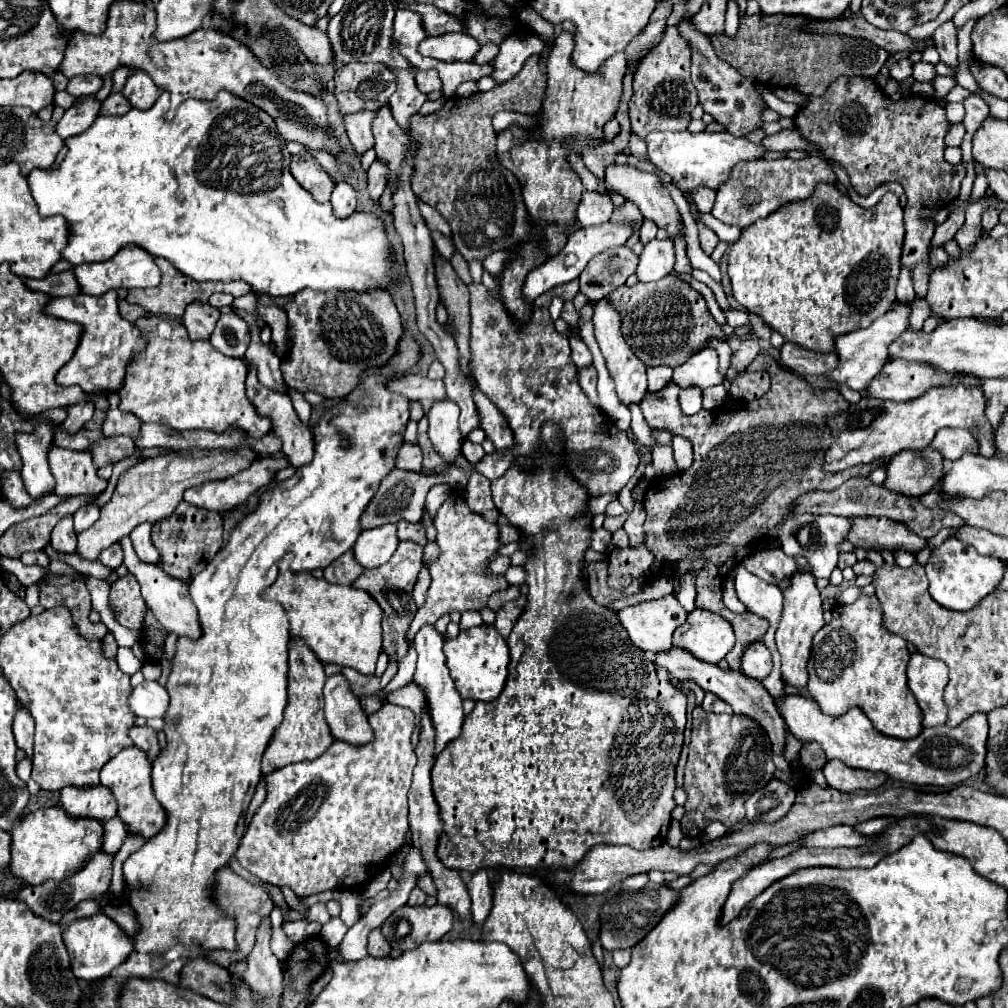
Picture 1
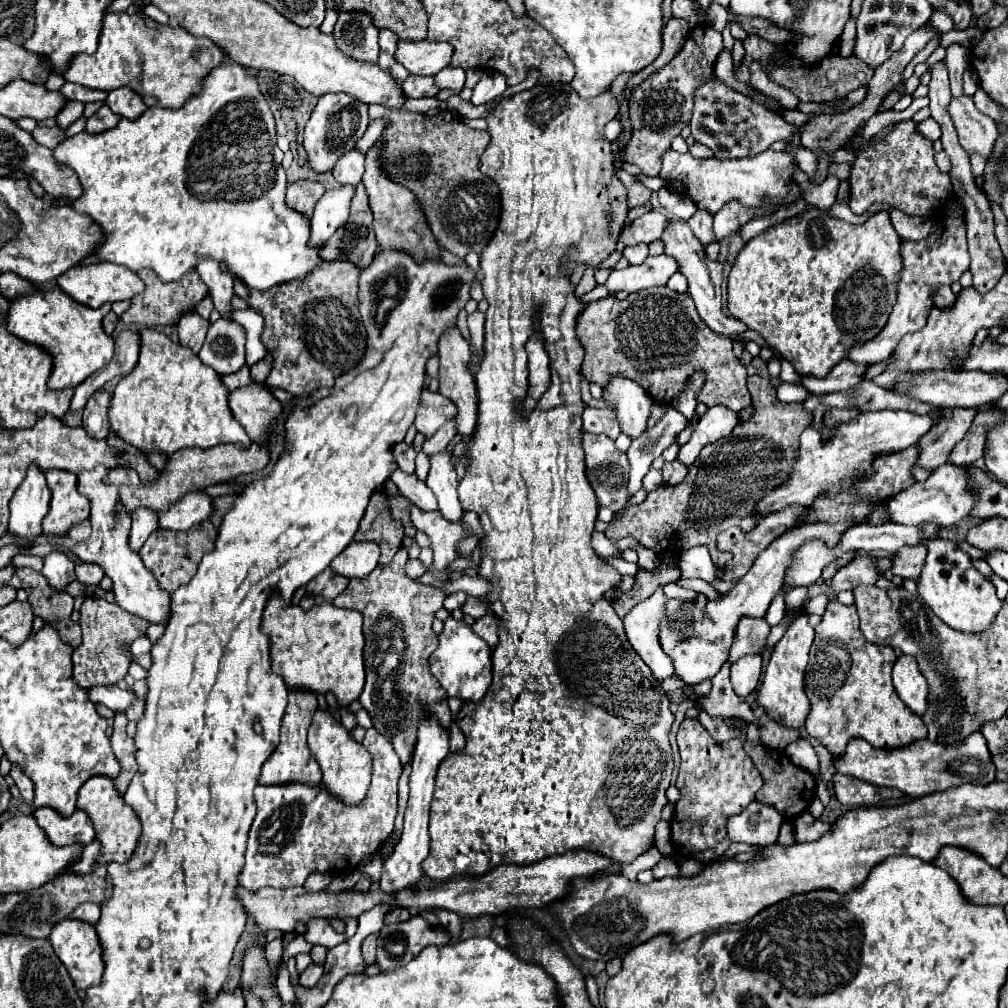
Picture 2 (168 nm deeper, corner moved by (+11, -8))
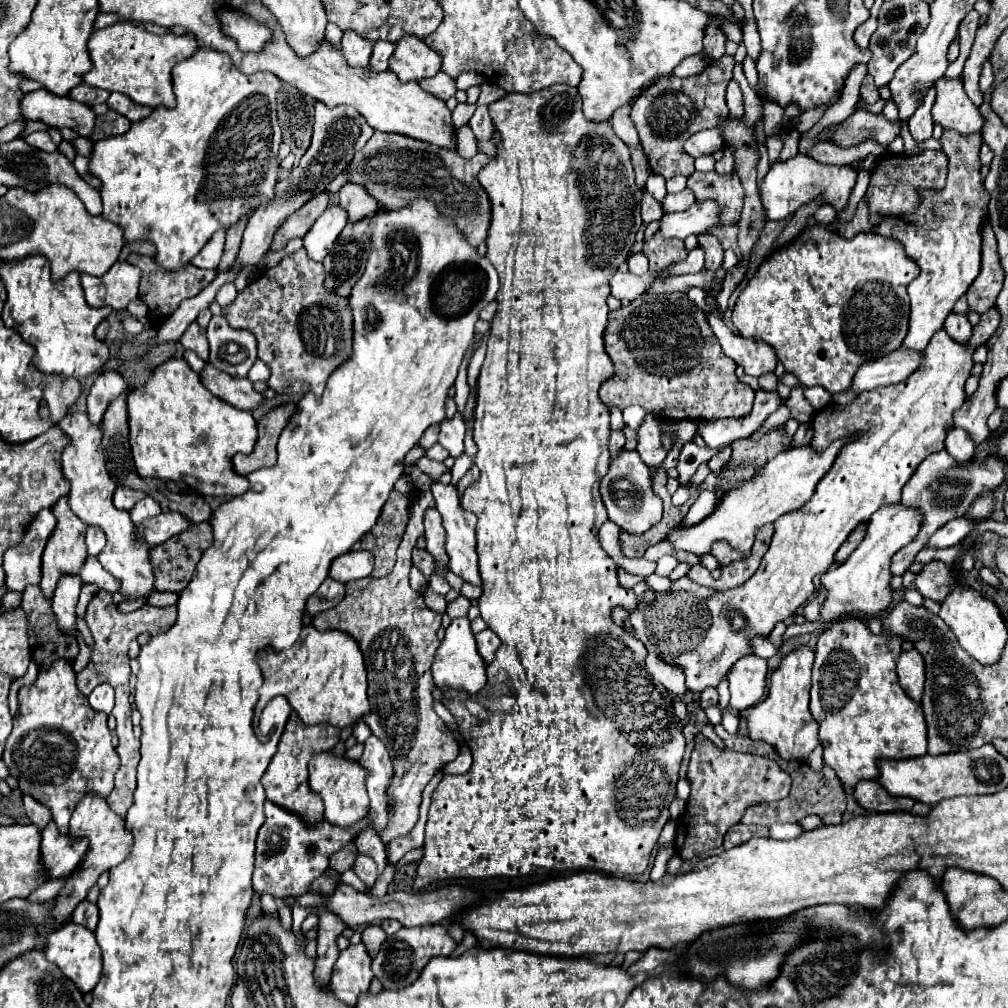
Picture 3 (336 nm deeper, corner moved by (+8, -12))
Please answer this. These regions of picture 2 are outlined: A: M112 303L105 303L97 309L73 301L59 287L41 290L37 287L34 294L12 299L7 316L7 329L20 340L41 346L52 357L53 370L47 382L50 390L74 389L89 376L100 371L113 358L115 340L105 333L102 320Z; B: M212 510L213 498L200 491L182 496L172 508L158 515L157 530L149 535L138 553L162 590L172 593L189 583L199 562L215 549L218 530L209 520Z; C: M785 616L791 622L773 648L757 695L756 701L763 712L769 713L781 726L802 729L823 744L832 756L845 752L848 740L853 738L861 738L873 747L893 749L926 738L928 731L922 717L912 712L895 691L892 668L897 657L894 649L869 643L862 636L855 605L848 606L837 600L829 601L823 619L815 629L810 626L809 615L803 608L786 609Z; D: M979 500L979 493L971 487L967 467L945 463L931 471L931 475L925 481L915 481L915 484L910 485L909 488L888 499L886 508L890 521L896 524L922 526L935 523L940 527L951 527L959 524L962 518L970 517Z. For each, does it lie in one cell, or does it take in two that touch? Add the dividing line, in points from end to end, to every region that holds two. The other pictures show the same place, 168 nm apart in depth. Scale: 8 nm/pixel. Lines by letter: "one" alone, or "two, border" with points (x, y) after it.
A: one
B: two, border (208, 520), (204, 519), (183, 530), (169, 530), (164, 527), (158, 527)
C: two, border (814, 629), (809, 656), (804, 667), (803, 685), (809, 702), (809, 710), (802, 729)
D: one

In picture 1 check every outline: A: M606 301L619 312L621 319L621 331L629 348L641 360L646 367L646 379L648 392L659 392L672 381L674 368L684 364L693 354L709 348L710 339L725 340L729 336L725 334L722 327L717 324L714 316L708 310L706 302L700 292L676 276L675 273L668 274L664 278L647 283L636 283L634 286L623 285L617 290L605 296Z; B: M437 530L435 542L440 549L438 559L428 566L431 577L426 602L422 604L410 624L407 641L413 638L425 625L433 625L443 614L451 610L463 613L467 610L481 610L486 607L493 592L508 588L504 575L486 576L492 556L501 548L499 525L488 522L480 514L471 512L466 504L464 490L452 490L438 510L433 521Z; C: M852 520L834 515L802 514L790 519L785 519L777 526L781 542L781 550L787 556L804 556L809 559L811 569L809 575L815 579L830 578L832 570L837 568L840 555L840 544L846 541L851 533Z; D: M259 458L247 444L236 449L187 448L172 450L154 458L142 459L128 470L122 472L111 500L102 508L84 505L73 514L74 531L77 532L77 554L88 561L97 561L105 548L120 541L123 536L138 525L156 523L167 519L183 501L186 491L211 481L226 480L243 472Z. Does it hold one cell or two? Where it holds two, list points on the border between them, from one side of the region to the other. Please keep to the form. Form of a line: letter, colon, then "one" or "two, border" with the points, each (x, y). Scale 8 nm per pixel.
A: two, border (646, 368), (651, 365), (668, 365), (673, 369)
B: one
C: one
D: two, border (101, 508), (99, 510), (99, 517), (95, 522), (77, 533)

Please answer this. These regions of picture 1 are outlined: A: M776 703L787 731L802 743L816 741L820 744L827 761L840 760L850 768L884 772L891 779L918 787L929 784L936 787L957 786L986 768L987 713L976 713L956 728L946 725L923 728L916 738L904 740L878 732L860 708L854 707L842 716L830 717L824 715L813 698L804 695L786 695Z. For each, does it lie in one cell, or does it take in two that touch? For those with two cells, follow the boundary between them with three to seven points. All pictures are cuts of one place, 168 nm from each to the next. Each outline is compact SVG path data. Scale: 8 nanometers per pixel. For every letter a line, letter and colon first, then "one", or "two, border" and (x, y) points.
A: one

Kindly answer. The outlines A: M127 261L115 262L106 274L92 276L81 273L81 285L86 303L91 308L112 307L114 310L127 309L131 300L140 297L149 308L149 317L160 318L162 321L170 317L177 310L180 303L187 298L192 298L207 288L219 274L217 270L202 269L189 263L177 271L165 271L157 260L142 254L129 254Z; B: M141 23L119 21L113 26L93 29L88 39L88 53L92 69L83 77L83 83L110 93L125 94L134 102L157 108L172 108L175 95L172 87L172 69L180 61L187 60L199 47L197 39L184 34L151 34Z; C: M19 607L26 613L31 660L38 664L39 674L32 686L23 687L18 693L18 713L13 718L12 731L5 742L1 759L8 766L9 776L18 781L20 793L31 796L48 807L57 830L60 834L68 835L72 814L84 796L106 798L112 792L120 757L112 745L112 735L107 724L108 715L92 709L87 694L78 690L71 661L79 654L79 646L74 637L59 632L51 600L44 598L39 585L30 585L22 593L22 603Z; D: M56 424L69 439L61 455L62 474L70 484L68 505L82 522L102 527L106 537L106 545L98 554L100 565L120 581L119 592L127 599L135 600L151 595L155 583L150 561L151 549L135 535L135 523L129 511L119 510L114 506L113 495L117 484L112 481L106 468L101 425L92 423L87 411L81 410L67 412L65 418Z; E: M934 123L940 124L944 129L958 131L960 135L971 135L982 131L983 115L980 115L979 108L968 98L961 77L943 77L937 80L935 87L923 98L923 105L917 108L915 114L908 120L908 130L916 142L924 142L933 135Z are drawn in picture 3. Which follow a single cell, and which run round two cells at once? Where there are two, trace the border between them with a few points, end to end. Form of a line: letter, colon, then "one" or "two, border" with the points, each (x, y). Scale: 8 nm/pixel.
A: two, border (127, 261), (135, 265), (140, 271), (141, 275), (138, 283), (139, 296)
B: one
C: two, border (70, 661), (60, 658), (47, 669), (39, 671)
D: one
E: two, border (935, 87), (934, 101), (930, 110), (935, 122)

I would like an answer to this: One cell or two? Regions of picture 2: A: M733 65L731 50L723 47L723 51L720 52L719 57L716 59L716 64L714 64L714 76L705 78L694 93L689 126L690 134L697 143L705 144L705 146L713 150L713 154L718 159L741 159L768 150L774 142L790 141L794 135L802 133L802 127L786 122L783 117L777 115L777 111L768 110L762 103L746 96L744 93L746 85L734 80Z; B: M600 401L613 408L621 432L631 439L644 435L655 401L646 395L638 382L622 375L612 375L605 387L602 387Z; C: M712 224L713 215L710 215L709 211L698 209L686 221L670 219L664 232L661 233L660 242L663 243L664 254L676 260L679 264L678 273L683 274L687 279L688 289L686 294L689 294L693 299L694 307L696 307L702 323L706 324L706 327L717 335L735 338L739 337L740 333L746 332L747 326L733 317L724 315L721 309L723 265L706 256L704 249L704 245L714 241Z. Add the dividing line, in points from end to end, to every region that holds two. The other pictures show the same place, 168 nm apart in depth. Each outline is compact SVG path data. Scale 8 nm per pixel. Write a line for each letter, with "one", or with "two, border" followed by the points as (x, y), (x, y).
A: two, border (714, 76), (717, 75), (730, 87), (743, 93)
B: one
C: two, border (686, 221), (692, 233), (703, 245)

